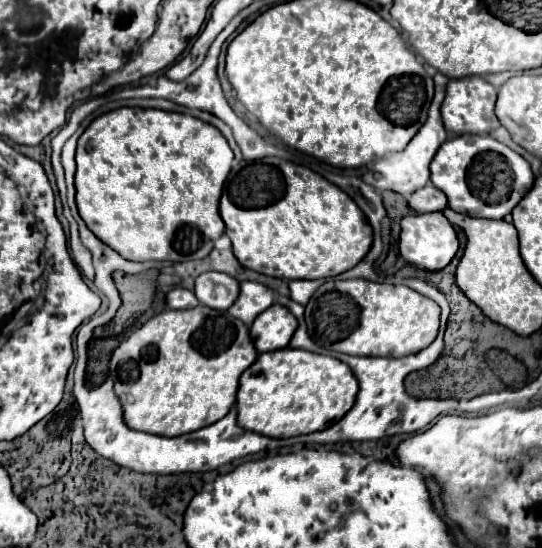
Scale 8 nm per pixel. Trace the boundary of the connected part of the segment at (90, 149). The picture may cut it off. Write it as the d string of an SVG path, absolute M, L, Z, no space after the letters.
M116 108L84 130L76 148L76 204L86 226L110 248L128 260L186 262L206 258L214 240L224 234L218 200L232 166L232 150L222 132L188 114Z

